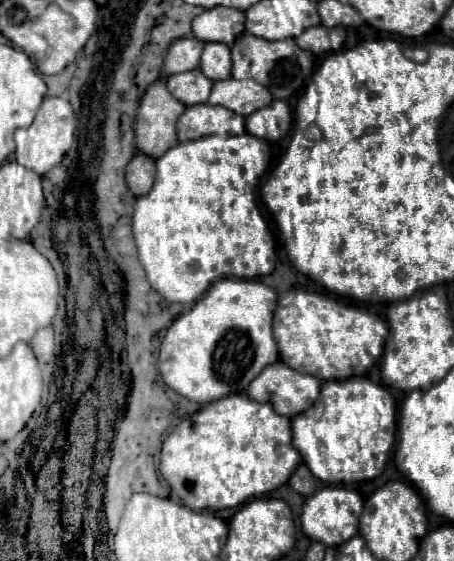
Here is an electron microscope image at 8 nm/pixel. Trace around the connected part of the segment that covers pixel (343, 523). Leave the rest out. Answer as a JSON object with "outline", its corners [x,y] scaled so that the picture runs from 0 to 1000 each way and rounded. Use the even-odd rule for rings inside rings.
{"outline":[[[714,868],[683,882],[665,904],[665,947],[687,961],[718,971],[753,971],[789,950],[789,929],[802,889],[793,879],[758,868]]]}

